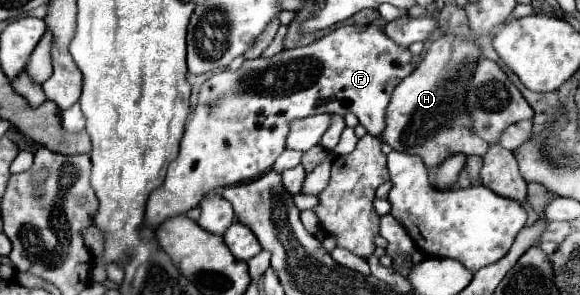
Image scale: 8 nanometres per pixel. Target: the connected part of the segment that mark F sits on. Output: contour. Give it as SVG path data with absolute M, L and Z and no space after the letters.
M349 24L333 30L331 34L305 48L283 50L273 58L245 60L243 66L235 72L223 70L213 74L203 82L195 114L185 124L185 136L181 140L179 156L169 164L165 182L155 192L151 192L147 200L143 226L153 228L171 216L189 212L191 208L199 206L205 194L213 190L243 184L263 176L267 170L271 170L273 162L285 150L285 136L289 130L287 124L295 118L307 118L325 112L345 116L347 112L353 112L371 136L379 136L385 128L385 108L389 104L391 92L415 68L417 64L411 50L397 46L385 34L385 30L373 24Z

